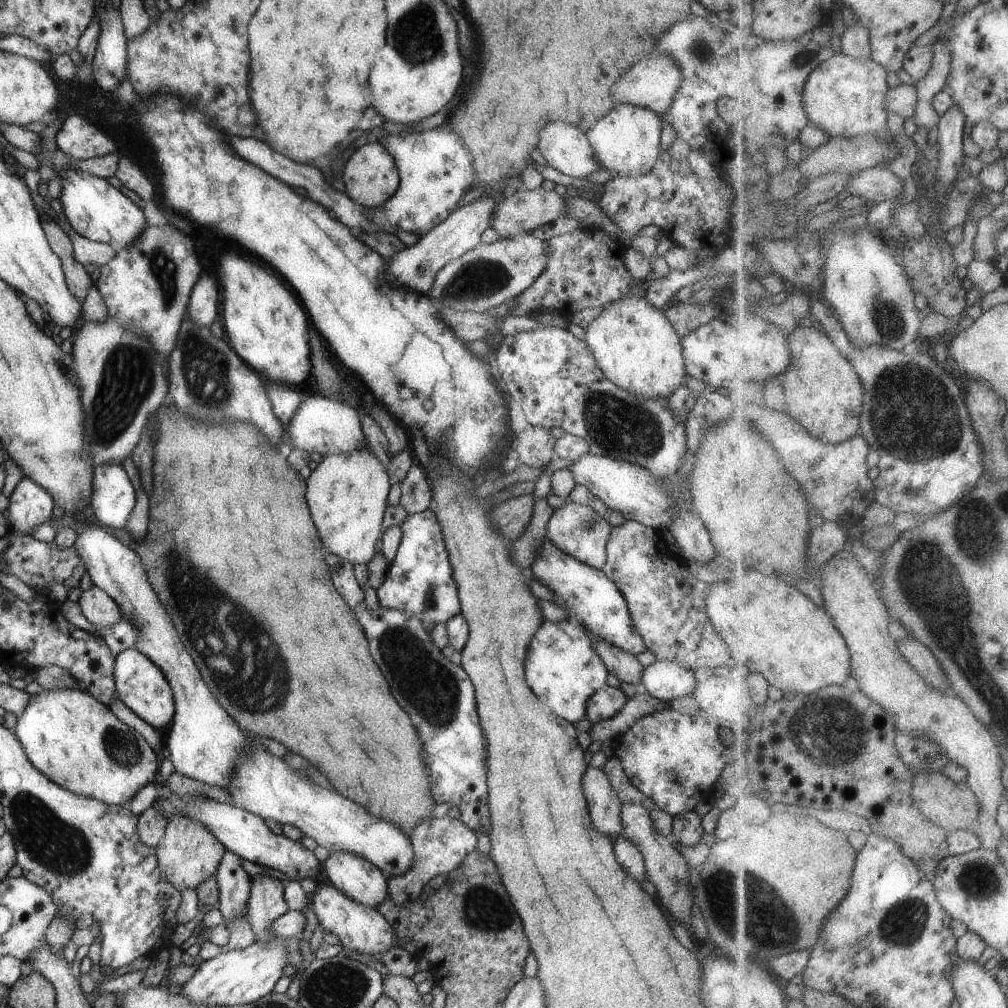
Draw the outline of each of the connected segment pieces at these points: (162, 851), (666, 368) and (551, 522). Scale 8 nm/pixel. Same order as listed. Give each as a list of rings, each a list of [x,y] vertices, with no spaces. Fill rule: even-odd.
[[[174,815],[168,819],[162,840],[156,846],[157,863],[168,883],[181,892],[194,889],[204,880],[215,876],[227,850],[204,823],[189,816]]]
[[[626,296],[610,303],[585,331],[584,341],[592,351],[598,368],[610,382],[633,395],[646,400],[667,400],[679,386],[685,384],[688,374],[681,338],[664,312],[643,297]]]
[[[567,501],[548,519],[546,538],[562,552],[588,566],[601,570],[606,562],[607,542],[612,529],[613,526],[608,522],[607,516],[603,517],[592,507]]]

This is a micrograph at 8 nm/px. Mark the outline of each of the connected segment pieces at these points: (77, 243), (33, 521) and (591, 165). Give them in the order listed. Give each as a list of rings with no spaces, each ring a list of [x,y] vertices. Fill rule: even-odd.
[[[76,232],[70,233],[73,244],[73,257],[80,264],[97,264],[104,266],[117,253],[118,247],[112,244],[99,243]]]
[[[28,477],[16,485],[9,496],[10,506],[6,510],[9,529],[28,534],[38,524],[48,523],[54,512],[54,501],[39,484]]]
[[[562,120],[540,130],[538,150],[549,166],[572,178],[585,178],[600,169],[586,133]]]

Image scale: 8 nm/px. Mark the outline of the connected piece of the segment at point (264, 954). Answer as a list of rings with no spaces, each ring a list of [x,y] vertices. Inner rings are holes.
[[[276,940],[274,943],[255,941],[245,949],[230,949],[208,960],[199,960],[196,972],[190,980],[181,986],[181,993],[192,1002],[205,1005],[228,1006],[252,1004],[256,999],[273,992],[274,985],[282,977],[284,967],[288,965],[284,945],[286,940]]]

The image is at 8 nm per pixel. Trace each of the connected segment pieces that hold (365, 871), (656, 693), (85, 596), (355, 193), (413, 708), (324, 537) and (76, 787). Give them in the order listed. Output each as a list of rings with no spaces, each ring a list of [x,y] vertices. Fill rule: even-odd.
[[[340,851],[322,865],[322,880],[364,906],[376,909],[389,896],[384,873],[361,856]]]
[[[656,660],[645,668],[641,679],[641,689],[667,704],[682,696],[693,696],[697,685],[693,670],[667,660]]]
[[[96,585],[83,592],[77,603],[85,620],[96,628],[105,629],[123,619],[116,601]]]
[[[380,141],[369,142],[358,148],[342,170],[344,192],[358,204],[376,208],[385,203],[399,187],[399,172],[394,159]]]
[[[360,604],[356,608],[356,620],[364,628],[364,634],[368,636],[372,660],[378,664],[380,672],[388,680],[388,686],[396,702],[404,708],[404,712],[408,712],[414,728],[418,730],[418,736],[422,742],[422,754],[426,758],[427,775],[431,779],[431,795],[435,804],[446,802],[456,806],[460,810],[459,819],[470,830],[476,834],[487,834],[490,812],[488,812],[488,794],[486,794],[486,740],[484,740],[484,732],[480,728],[478,714],[476,714],[474,686],[468,680],[466,672],[442,655],[442,651],[434,644],[430,636],[430,626],[412,620],[412,617],[405,612],[382,607],[376,608],[374,612],[368,612],[366,606]]]
[[[365,446],[364,449],[359,449],[356,452],[348,454],[337,454],[337,455],[328,455],[323,458],[323,461],[319,463],[317,468],[310,473],[310,476],[305,480],[308,488],[306,488],[306,500],[308,500],[308,506],[310,506],[310,514],[312,514],[312,520],[318,528],[318,536],[320,540],[324,542],[324,548],[330,552],[330,554],[336,554],[343,561],[355,564],[368,564],[378,548],[378,540],[381,539],[383,530],[383,516],[385,515],[386,510],[386,498],[388,498],[388,492],[390,492],[390,479],[385,469],[385,466],[377,459],[375,453],[372,453],[369,446]]]
[[[44,689],[41,694],[32,695],[28,706],[25,707],[21,716],[17,718],[17,725],[13,731],[16,733],[18,740],[22,743],[23,749],[30,759],[30,762],[44,774],[44,776],[47,776],[52,782],[55,782],[62,788],[68,789],[71,793],[96,799],[107,805],[124,807],[124,804],[126,804],[126,802],[128,802],[144,785],[154,783],[156,773],[158,774],[159,772],[158,758],[154,750],[148,745],[146,739],[144,739],[138,731],[122,723],[122,721],[112,713],[110,706],[102,704],[102,702],[96,700],[90,693],[78,689]]]

